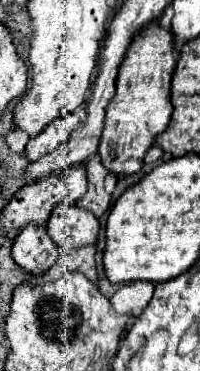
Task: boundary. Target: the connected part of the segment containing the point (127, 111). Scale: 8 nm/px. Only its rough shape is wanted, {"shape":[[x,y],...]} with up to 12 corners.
{"shape":[[170,29],[138,33],[118,67],[100,139],[130,175],[170,121]]}

